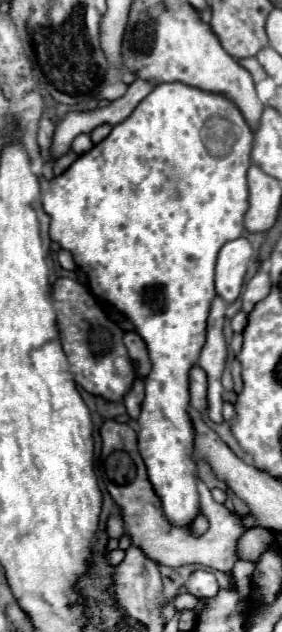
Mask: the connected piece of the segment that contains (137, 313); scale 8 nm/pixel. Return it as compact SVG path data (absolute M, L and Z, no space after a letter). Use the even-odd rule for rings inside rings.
M160 83L154 87L154 91L142 99L142 103L134 109L134 113L118 123L110 135L94 145L88 153L80 155L66 173L62 173L60 177L54 177L50 181L48 191L42 195L42 203L44 203L44 211L50 215L50 233L52 233L52 241L58 241L62 245L62 249L70 251L76 259L76 263L86 271L86 275L90 275L90 287L94 291L96 297L108 301L110 305L114 305L118 311L122 311L136 327L136 331L142 335L142 339L148 345L150 351L150 359L152 359L152 371L146 377L146 399L142 403L142 413L138 417L138 449L140 455L146 463L148 469L148 479L162 503L162 513L166 515L170 525L176 527L186 527L190 525L198 513L200 513L200 499L198 499L198 491L196 491L196 483L198 483L198 469L196 469L196 461L194 461L194 425L192 419L188 415L188 407L190 407L190 367L194 367L198 363L198 355L206 343L206 319L208 319L208 309L212 299L216 297L216 289L214 289L214 267L216 267L216 255L220 251L220 247L226 241L238 239L244 233L244 213L248 207L248 185L246 185L246 171L250 167L250 143L254 141L254 133L250 131L250 127L246 125L242 113L236 109L236 105L232 101L228 101L224 95L218 93L206 93L200 91L196 87L188 87L184 83ZM210 117L222 117L228 121L234 121L238 127L238 139L236 143L230 147L230 153L226 155L210 155L200 131L206 123L206 119Z

